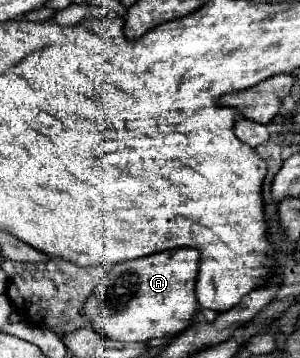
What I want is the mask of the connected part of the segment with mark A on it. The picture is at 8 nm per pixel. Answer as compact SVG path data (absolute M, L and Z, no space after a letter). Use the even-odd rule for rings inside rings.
M182 247L118 263L106 277L108 285L98 285L90 301L86 301L86 315L104 337L116 341L150 341L154 337L176 335L186 329L198 311L194 293L198 267L200 251Z

